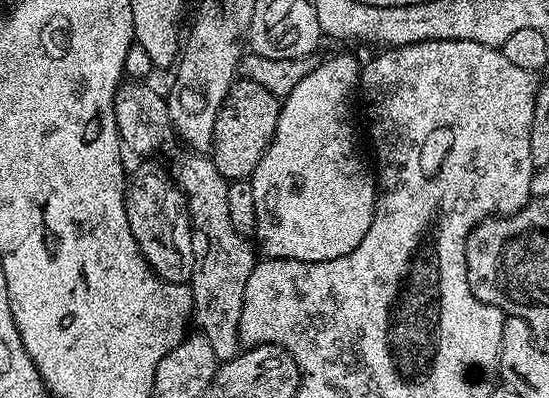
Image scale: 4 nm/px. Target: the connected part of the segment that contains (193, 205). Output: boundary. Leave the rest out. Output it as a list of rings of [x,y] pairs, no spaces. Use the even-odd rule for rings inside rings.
[[[184,152],[174,155],[171,177],[185,195],[192,230],[199,238],[199,252],[191,276],[191,304],[195,325],[197,321],[196,328],[211,343],[218,362],[230,361],[239,352],[237,328],[239,315],[243,311],[247,275],[251,275],[255,264],[254,246],[239,236],[235,227],[231,227],[231,215],[227,208],[229,182],[223,175],[219,175],[212,156],[204,152]]]

